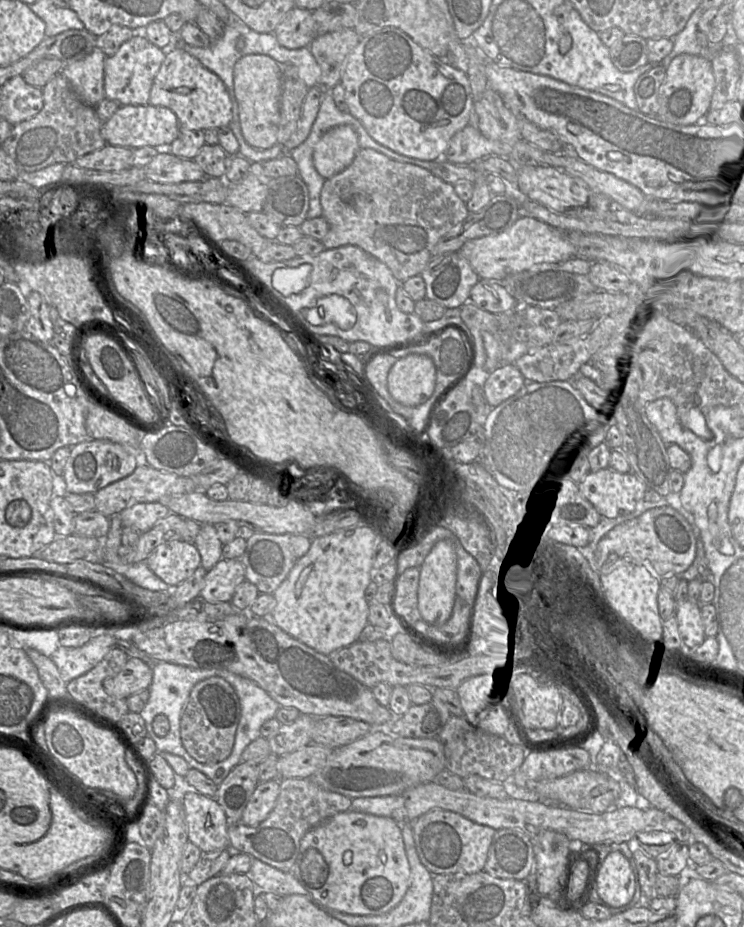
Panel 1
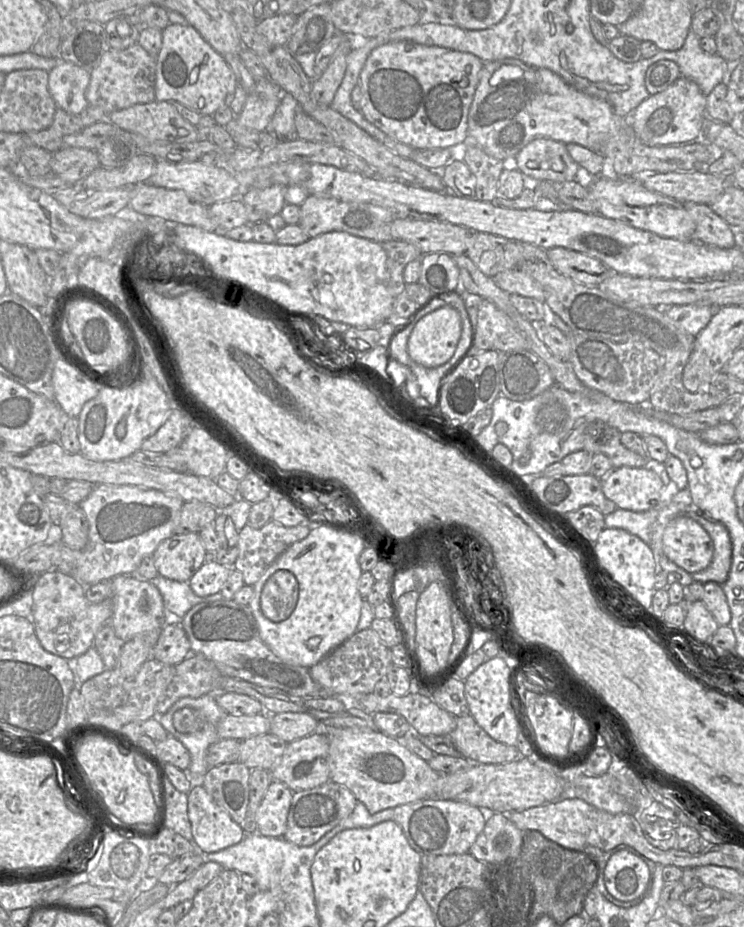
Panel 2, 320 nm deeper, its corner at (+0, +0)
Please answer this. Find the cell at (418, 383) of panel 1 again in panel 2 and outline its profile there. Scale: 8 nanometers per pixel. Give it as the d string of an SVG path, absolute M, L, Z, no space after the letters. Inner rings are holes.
M450 305L435 306L415 325L407 343L409 357L425 368L436 368L454 355L462 333L459 312Z

